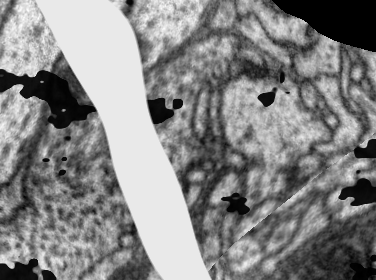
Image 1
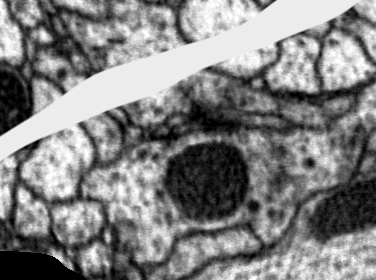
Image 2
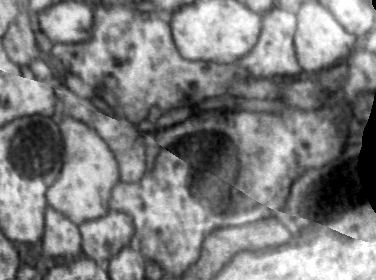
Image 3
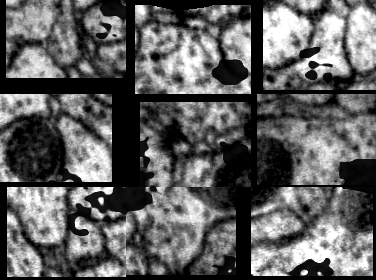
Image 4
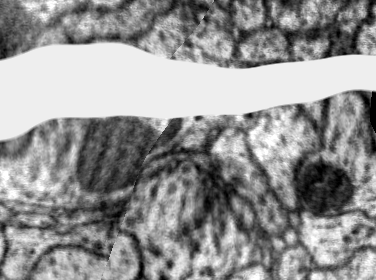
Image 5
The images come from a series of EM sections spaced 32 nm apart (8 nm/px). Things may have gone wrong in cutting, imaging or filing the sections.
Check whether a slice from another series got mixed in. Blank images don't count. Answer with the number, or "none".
1

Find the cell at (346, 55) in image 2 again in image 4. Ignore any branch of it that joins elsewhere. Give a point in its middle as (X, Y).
(371, 44)

